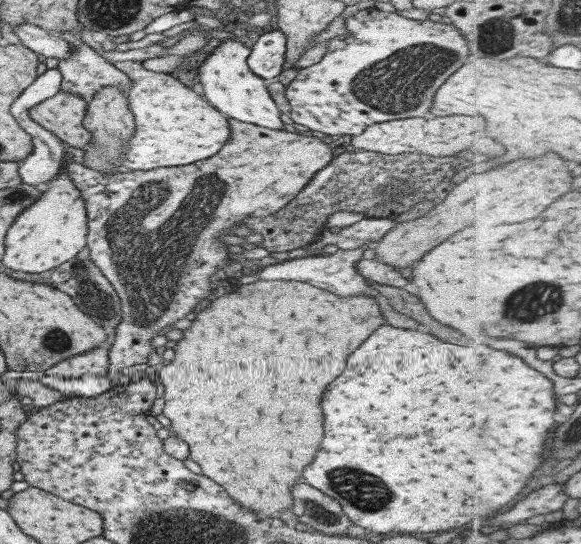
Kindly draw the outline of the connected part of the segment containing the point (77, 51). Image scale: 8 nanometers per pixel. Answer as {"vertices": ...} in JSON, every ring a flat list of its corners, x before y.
{"vertices":[[59,32,59,34,72,46,72,54,65,60,59,60,56,67,61,75,61,91,80,96,81,98,83,96,83,98,89,102,89,98,91,98,97,90,111,85,120,88,125,94,129,94,128,96,132,97,132,82,130,82,129,77,124,72,115,68,112,62,106,60,100,53,91,49,71,32]]}

